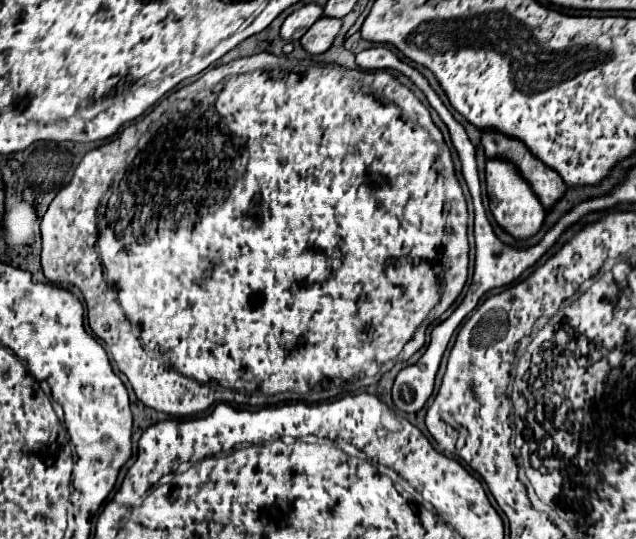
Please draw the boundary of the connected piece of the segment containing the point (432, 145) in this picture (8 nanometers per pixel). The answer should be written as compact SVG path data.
M262 52L262 54L232 60L228 64L215 67L193 83L171 93L167 97L168 110L165 110L165 99L163 100L163 103L156 104L146 117L132 122L116 138L109 141L108 144L102 144L100 148L90 150L82 158L82 162L78 164L78 168L74 172L74 178L56 194L56 198L52 200L50 208L46 210L46 214L44 214L42 222L40 222L40 228L42 228L42 268L44 268L44 276L50 282L56 282L56 280L60 280L62 274L66 274L66 280L74 282L74 286L80 288L80 292L84 294L84 300L86 300L88 318L90 318L88 324L90 324L92 332L100 340L106 342L106 346L110 348L110 352L112 352L112 356L114 356L114 360L118 364L118 370L122 374L126 374L128 382L132 384L132 388L134 388L134 392L136 392L136 396L138 396L138 400L142 404L146 404L146 406L150 406L154 410L172 414L172 416L190 416L190 414L198 414L198 412L208 410L216 402L228 402L228 404L238 404L238 402L250 402L250 404L270 404L272 402L274 404L276 402L278 404L278 402L284 402L284 400L294 402L294 400L298 400L298 396L302 396L302 400L308 402L308 404L328 402L330 396L336 398L336 396L352 392L356 382L362 382L358 386L360 390L366 388L372 382L378 382L378 378L386 370L390 370L392 362L404 362L404 360L408 360L414 353L420 350L425 344L425 331L430 322L440 318L440 314L444 314L454 304L454 300L460 296L460 292L462 292L462 288L466 284L466 278L468 278L468 210L466 210L466 200L464 200L460 182L458 182L458 178L454 174L450 150L448 150L448 146L444 142L442 132L432 122L430 112L426 106L406 86L402 86L394 76L390 76L384 70L377 72L346 70L346 68L342 68L342 66L336 63L314 63L312 60L308 60L308 58L306 60L290 60L290 58L286 58L284 60L284 58L278 58L274 54Z

